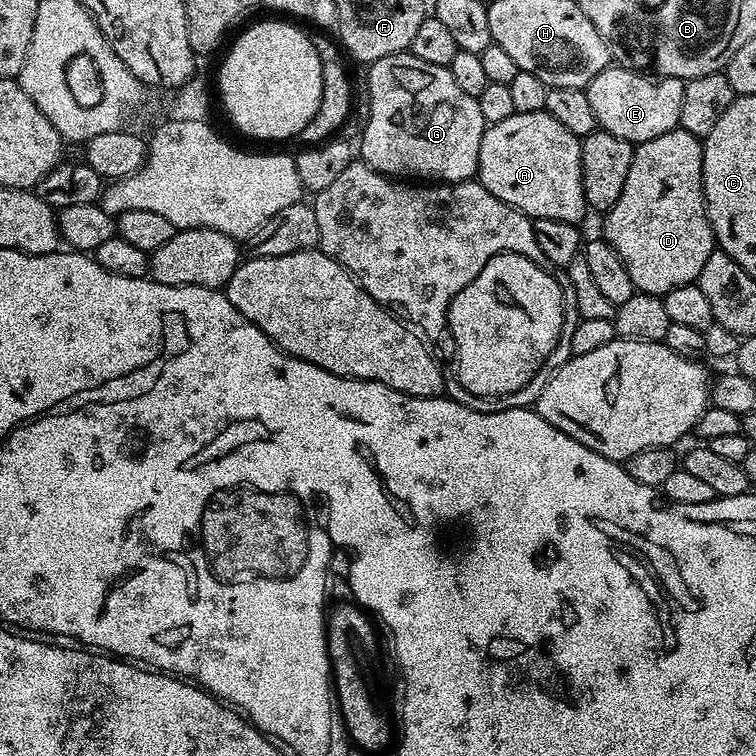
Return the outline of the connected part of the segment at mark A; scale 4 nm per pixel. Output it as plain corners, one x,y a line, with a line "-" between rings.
547,111
516,112
502,122
485,127
484,137
478,150
478,170
476,171
478,183
486,190
490,190
494,198
506,202
511,208
518,209
532,220
554,218
558,222
579,225
584,212
589,211
582,182
580,141
581,137
575,136

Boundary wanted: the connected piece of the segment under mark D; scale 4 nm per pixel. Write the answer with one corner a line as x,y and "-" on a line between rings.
681,127
670,130
666,134
658,134
658,138
650,138
650,142
642,142
633,147
630,171
626,174
626,186
622,186
622,194
618,196
618,202
614,202
614,206
608,209
606,215
603,217
603,220
605,220
602,236
618,254
618,258
622,258
626,270
630,270
630,278
634,282
637,292
649,292
652,296
662,298
670,290
674,290
678,286
686,286
687,284
699,281
700,275
702,274
702,266
706,266
706,258
710,258
710,254
714,251
712,227
708,221
708,211
704,205
704,183
702,182
703,153
704,145
701,137
690,134

